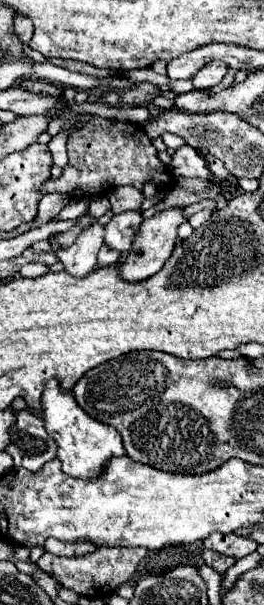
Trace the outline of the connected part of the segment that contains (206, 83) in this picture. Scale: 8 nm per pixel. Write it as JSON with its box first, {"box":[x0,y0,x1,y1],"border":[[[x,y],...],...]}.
{"box":[192,61,228,89],"border":[[[212,61],[204,67],[200,67],[196,77],[192,77],[194,89],[210,89],[210,87],[218,85],[224,79],[226,71],[228,71],[228,67],[222,61]]]}

